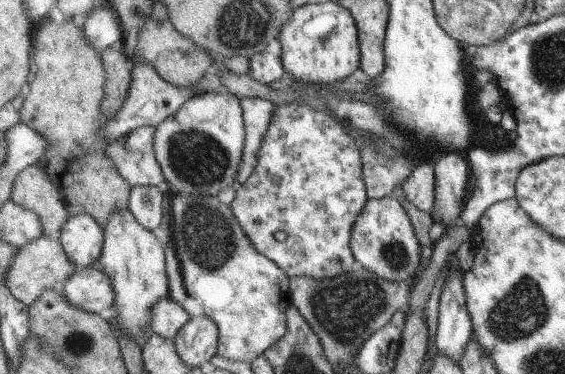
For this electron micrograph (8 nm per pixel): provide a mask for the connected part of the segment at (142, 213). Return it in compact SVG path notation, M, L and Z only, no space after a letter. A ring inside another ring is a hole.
M134 186L132 188L130 209L138 221L152 231L158 232L164 220L162 219L164 195L165 193L160 191L158 186Z

